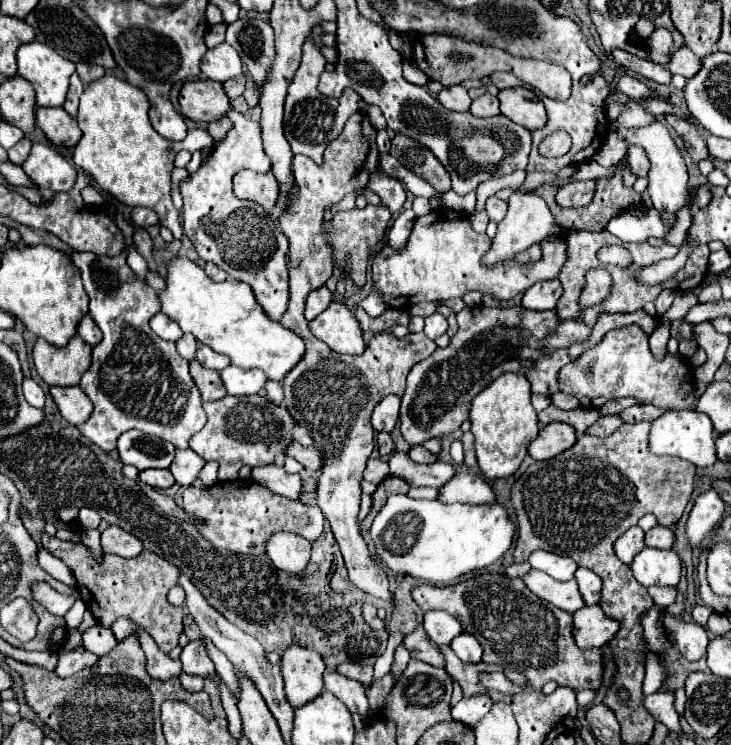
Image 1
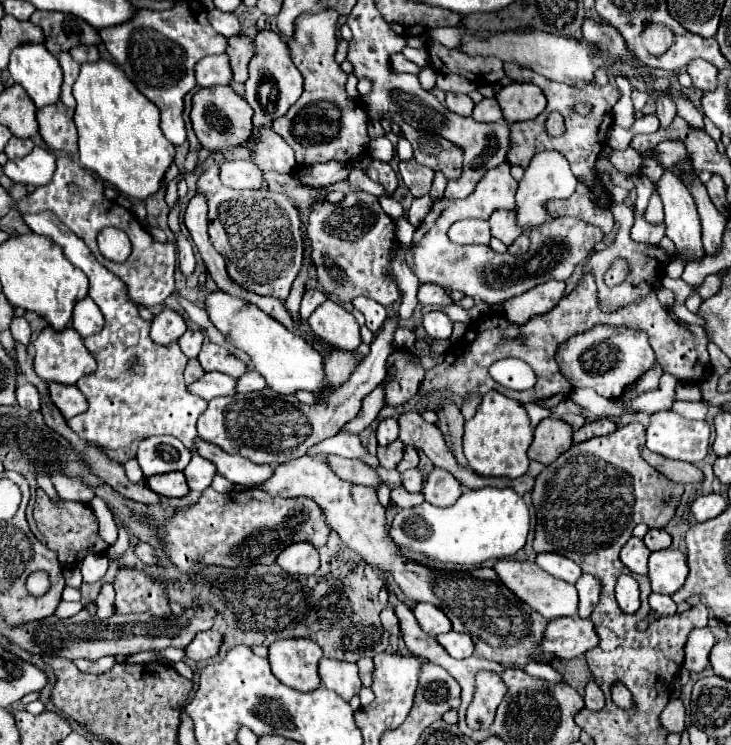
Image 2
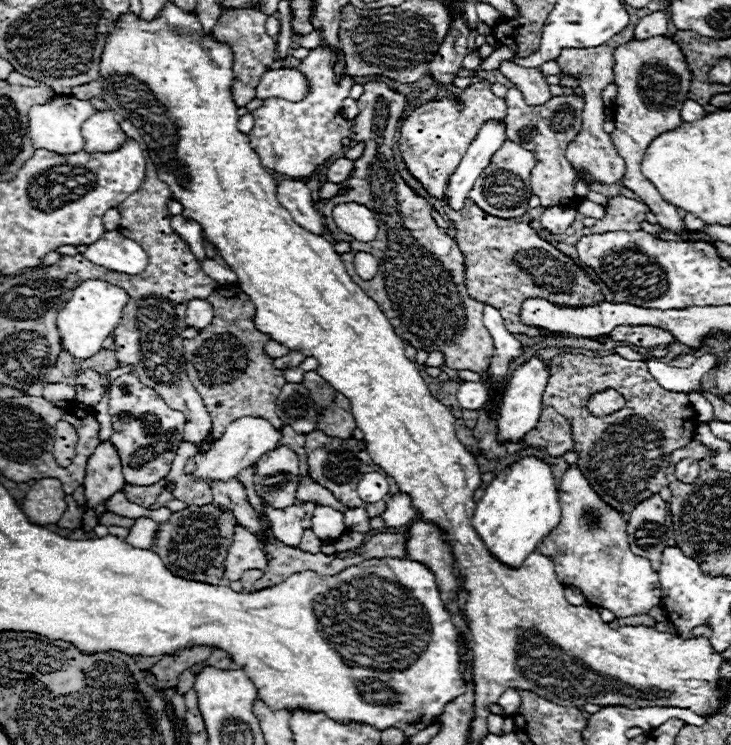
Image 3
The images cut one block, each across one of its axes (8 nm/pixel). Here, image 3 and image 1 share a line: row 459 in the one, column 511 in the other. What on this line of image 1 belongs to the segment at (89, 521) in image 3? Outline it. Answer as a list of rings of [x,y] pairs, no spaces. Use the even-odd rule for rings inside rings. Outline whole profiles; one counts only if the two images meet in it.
[[[518,86],[514,90],[502,90],[498,100],[502,114],[528,130],[540,130],[548,122],[542,100],[528,88]]]

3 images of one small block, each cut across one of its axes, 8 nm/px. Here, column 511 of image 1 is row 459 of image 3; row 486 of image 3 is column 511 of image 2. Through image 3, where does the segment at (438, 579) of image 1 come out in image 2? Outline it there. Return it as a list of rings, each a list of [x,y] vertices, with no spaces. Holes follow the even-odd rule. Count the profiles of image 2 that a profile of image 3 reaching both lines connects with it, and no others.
[[[480,488],[466,490],[456,504],[438,508],[428,502],[400,510],[390,526],[390,536],[400,548],[422,552],[434,560],[474,566],[486,560],[510,558],[524,548],[530,530],[528,504],[514,488]]]

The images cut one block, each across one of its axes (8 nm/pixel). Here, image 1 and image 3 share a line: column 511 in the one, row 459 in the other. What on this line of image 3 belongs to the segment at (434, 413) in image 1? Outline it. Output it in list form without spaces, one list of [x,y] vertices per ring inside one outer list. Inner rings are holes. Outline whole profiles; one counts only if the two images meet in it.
[[[318,428],[310,434],[306,434],[306,454],[308,454],[308,472],[312,474],[312,478],[328,488],[330,492],[334,492],[334,496],[340,496],[338,500],[342,500],[342,504],[350,506],[350,508],[358,508],[362,506],[370,518],[374,516],[380,516],[386,508],[384,508],[384,502],[376,502],[376,504],[366,504],[358,494],[356,494],[356,484],[352,484],[354,478],[360,478],[362,474],[368,474],[368,472],[380,472],[382,470],[372,462],[372,458],[368,456],[368,450],[366,450],[366,442],[364,440],[356,440],[354,436],[352,438],[332,438],[324,432],[320,432]]]

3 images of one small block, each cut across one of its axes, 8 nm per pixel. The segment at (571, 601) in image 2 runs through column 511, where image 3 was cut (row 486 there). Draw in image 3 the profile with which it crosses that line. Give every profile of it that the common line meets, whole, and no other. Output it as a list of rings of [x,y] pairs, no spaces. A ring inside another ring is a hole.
[[[572,466],[570,470],[564,472],[564,478],[558,488],[558,500],[560,500],[560,510],[562,510],[562,520],[550,536],[546,536],[536,550],[548,558],[554,560],[556,564],[556,576],[562,584],[576,586],[592,606],[606,608],[614,612],[616,616],[634,616],[638,612],[650,612],[652,606],[660,604],[662,598],[662,584],[658,574],[652,570],[650,562],[646,558],[638,558],[630,552],[628,546],[628,534],[626,534],[626,520],[622,518],[620,512],[610,510],[610,506],[602,504],[598,494],[590,488],[578,466]]]

